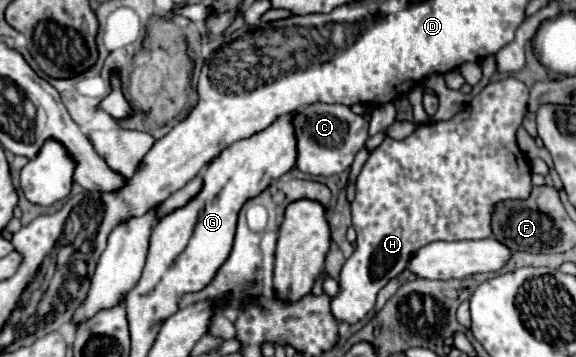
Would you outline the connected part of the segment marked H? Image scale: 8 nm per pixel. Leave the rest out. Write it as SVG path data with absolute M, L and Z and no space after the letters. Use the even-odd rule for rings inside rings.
M491 80L471 102L451 120L421 124L405 140L385 138L363 164L357 180L357 194L351 204L357 248L345 262L339 278L341 292L333 298L331 310L337 320L355 324L373 310L377 292L401 272L407 270L413 254L435 240L471 240L491 236L493 208L501 200L525 200L531 194L529 158L519 150L515 132L527 112L529 88L515 80Z

